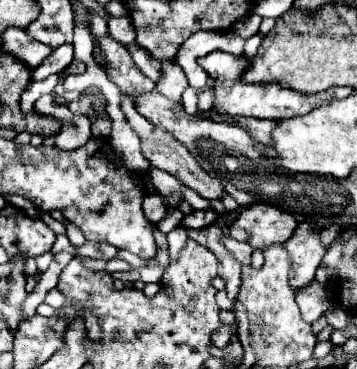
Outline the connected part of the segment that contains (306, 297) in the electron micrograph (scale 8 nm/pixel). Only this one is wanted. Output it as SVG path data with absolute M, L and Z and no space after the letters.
M313 282L309 288L297 292L295 296L301 316L305 322L313 324L317 318L321 318L329 306L329 300L325 296L325 286L321 286L319 282Z

